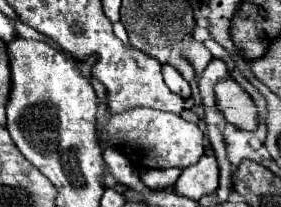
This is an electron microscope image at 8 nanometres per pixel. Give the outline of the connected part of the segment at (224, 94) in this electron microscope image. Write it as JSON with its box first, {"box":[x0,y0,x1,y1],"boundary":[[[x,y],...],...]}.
{"box":[215,78,257,130],"boundary":[[[233,78],[221,80],[221,84],[215,88],[215,96],[221,114],[229,124],[237,126],[239,130],[257,130],[257,106]]]}

